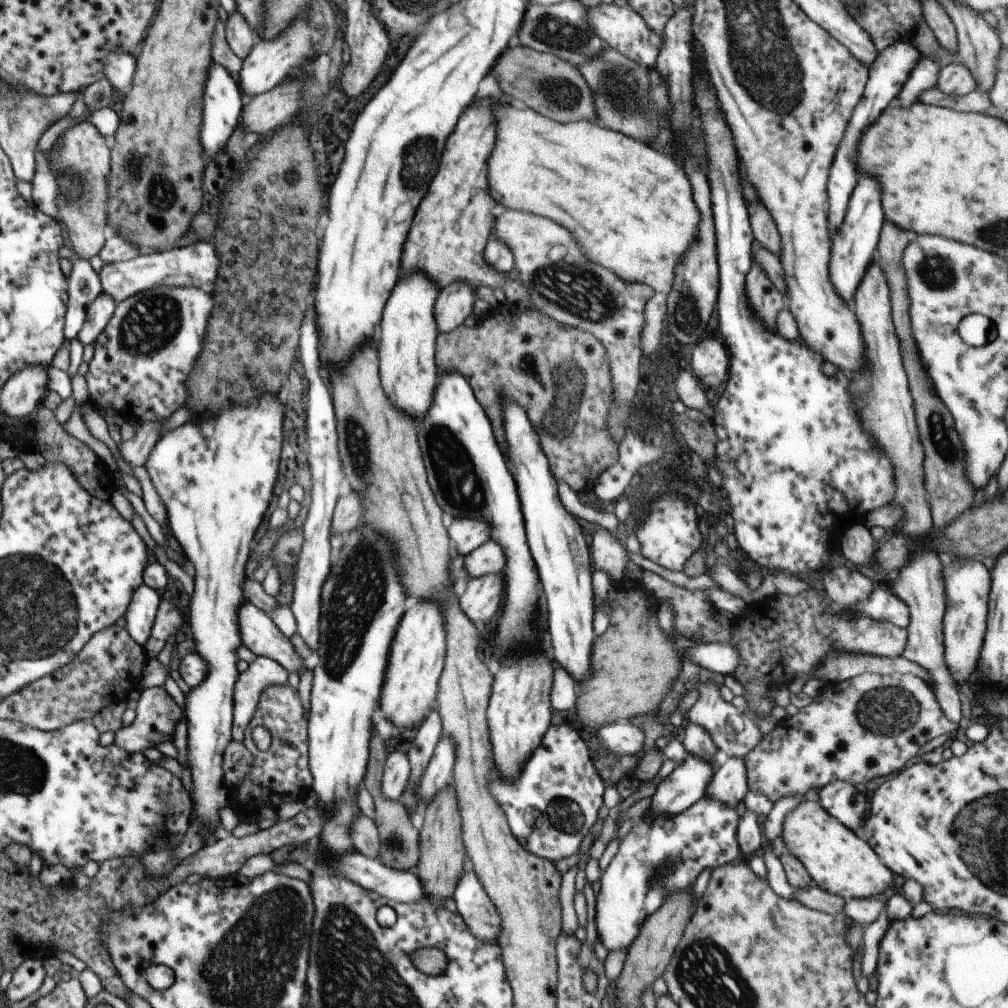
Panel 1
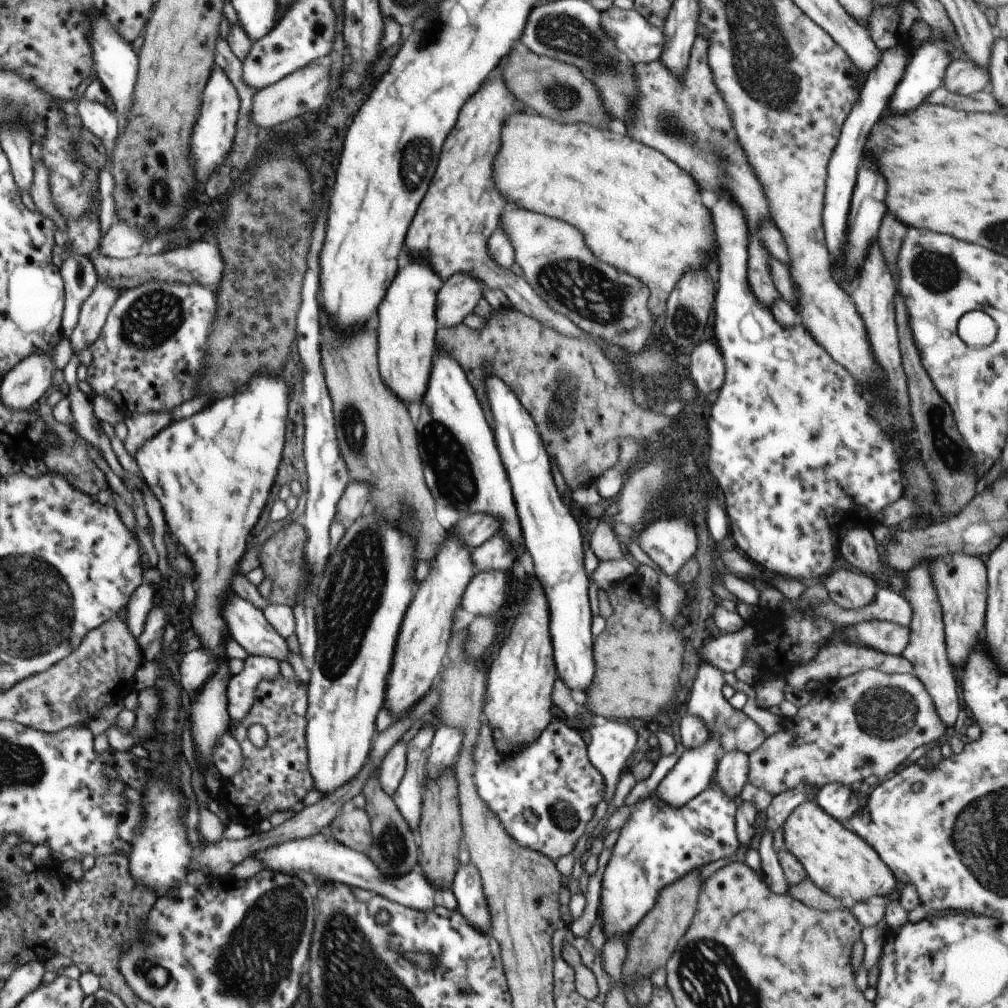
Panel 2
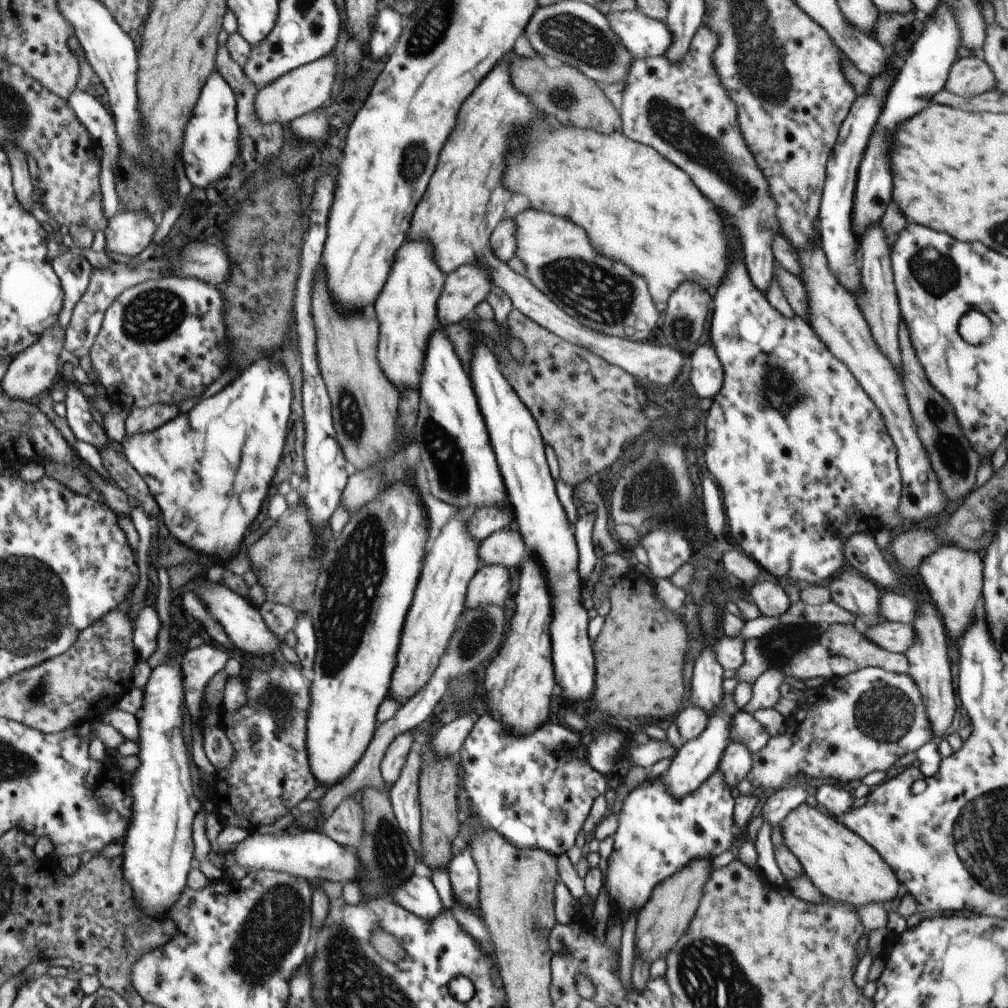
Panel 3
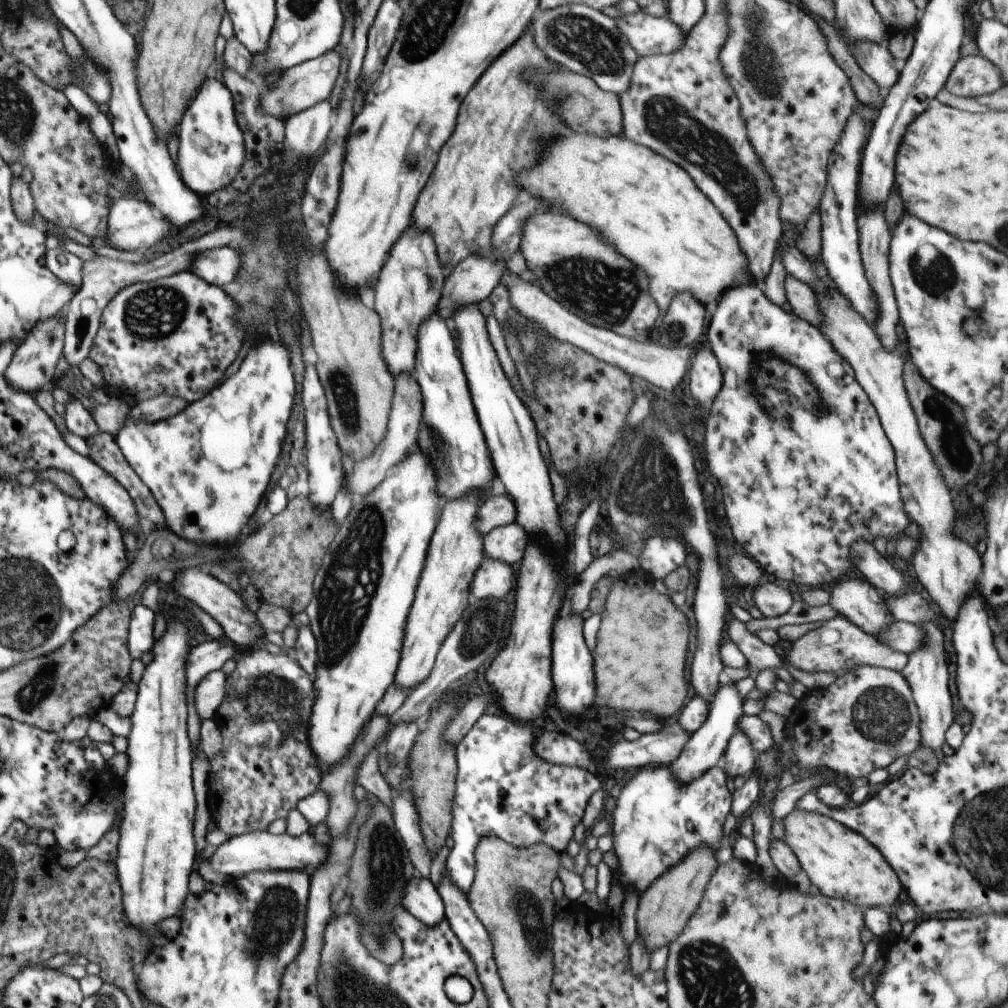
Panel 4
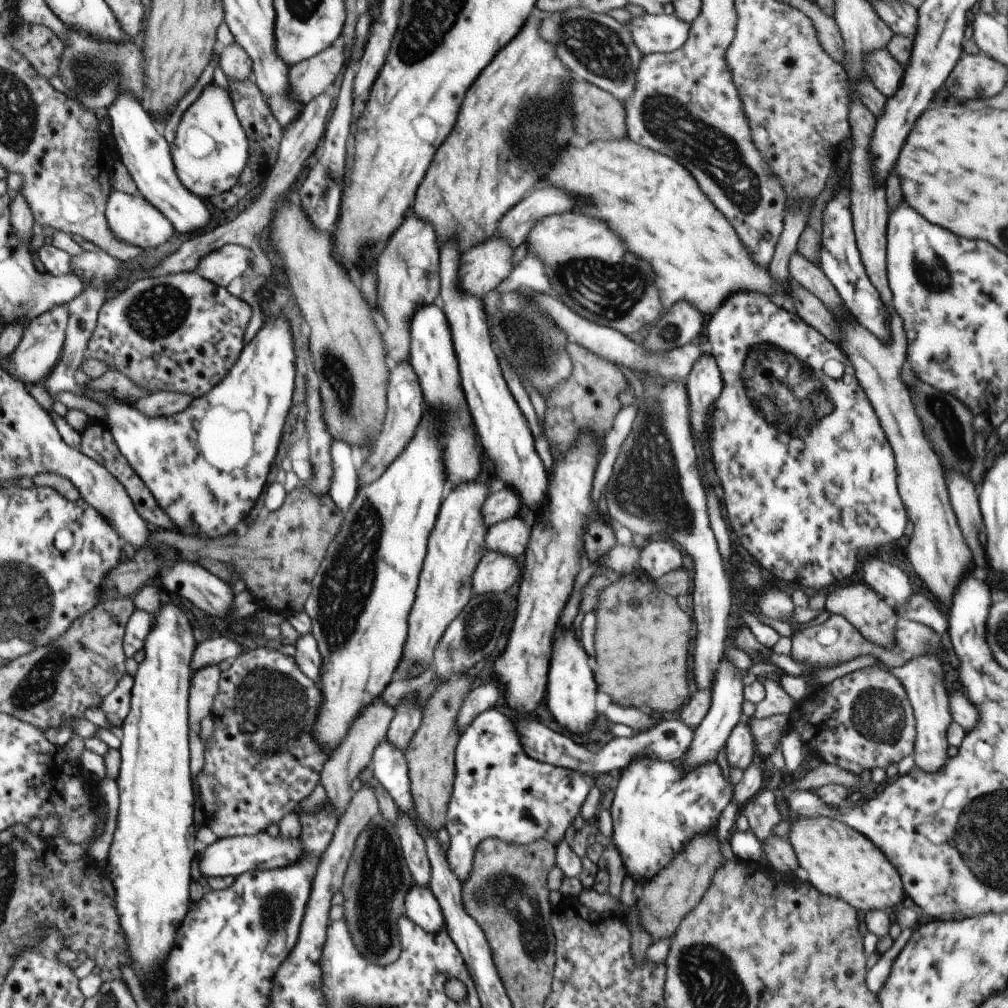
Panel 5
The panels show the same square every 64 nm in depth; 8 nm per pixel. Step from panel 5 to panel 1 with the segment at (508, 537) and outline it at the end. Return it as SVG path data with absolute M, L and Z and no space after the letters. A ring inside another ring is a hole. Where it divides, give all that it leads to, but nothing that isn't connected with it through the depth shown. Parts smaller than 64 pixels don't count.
M489 539L476 551L465 557L465 565L470 578L491 573L502 574L507 564L503 547L497 541Z

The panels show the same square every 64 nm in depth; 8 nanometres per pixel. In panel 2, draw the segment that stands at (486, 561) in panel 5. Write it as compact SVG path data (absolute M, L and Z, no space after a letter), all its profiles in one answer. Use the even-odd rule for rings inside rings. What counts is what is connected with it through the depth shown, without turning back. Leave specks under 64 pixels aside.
M504 571L476 573L462 596L461 608L473 615L498 612L508 594L508 576Z

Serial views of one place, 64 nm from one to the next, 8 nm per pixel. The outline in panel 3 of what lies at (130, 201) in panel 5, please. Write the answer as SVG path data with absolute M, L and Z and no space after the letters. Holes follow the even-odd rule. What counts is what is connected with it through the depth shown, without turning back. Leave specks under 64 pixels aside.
M118 208L118 211L110 218L109 228L106 229L106 243L110 252L124 254L128 256L140 254L154 240L154 234L159 227L156 219L152 218L144 211L139 213L133 209Z

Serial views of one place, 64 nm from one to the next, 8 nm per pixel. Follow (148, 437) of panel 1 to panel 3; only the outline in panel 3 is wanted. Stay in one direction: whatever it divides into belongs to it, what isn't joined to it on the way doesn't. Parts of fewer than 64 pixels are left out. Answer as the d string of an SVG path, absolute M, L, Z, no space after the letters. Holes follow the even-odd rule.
M157 403L146 409L134 407L125 421L126 437L139 431L146 433L157 430L180 414L176 403Z

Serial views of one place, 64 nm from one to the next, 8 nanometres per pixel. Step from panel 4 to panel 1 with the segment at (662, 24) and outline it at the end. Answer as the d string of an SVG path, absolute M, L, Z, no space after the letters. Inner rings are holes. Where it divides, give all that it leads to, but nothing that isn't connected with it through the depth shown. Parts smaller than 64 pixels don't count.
M615 3L588 6L588 22L594 28L596 36L600 36L612 49L618 50L620 54L628 56L630 60L634 60L634 62L638 62L638 64L642 64L648 69L655 69L662 40L660 40L660 36L656 32L652 32L648 28L642 16L636 14L630 7L620 7Z

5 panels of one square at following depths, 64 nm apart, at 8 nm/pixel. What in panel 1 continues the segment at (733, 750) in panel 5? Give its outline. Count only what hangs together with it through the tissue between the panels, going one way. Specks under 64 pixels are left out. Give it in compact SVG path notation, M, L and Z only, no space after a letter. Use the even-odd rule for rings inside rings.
M730 757L723 766L718 766L708 784L706 795L715 797L736 809L748 792L747 769L745 761L739 757Z

